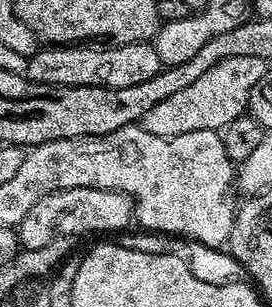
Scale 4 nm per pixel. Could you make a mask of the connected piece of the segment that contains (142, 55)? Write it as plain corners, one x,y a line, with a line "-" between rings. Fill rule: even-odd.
152,42
120,45
49,45
28,56
24,74
32,83
52,87
130,87
151,81
162,70

